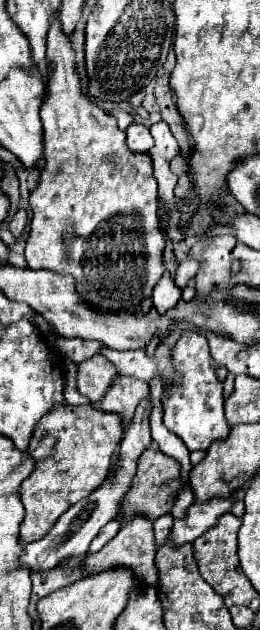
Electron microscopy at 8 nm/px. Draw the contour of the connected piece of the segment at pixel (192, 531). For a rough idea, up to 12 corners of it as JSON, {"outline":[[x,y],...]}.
{"outline":[[235,498],[191,504],[167,544],[193,542]]}

